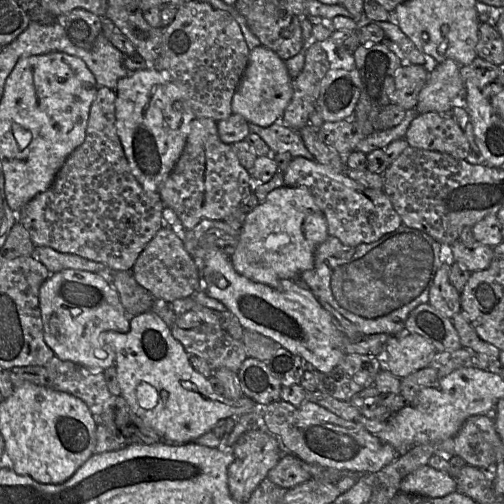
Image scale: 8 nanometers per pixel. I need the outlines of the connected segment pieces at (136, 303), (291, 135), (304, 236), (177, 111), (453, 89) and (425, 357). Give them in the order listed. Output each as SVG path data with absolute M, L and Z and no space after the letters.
M109 271L102 275L115 288L130 317L150 311L155 298L137 283L131 271Z
M277 121L268 127L261 127L249 123L251 133L259 135L269 147L269 156L280 152L289 152L294 157L314 159L306 148L298 131L290 129L282 122Z
M282 186L270 191L265 200L245 216L238 245L230 259L240 275L277 286L279 280L296 280L302 272L312 269L315 249L328 236L326 218L308 188Z
M150 66L121 78L115 93L115 125L130 170L144 189L158 191L181 156L196 118L190 92L167 71Z
M446 60L438 62L428 74L415 110L418 114L452 110L456 103L463 102L463 98L464 82L460 65L454 60Z
M409 333L390 336L384 351L387 370L398 379L427 367L437 352L428 340Z

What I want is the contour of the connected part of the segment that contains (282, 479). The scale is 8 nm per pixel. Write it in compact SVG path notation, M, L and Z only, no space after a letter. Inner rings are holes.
M286 452L268 472L267 478L275 485L289 490L311 479L311 475L304 469L302 463L301 459Z

